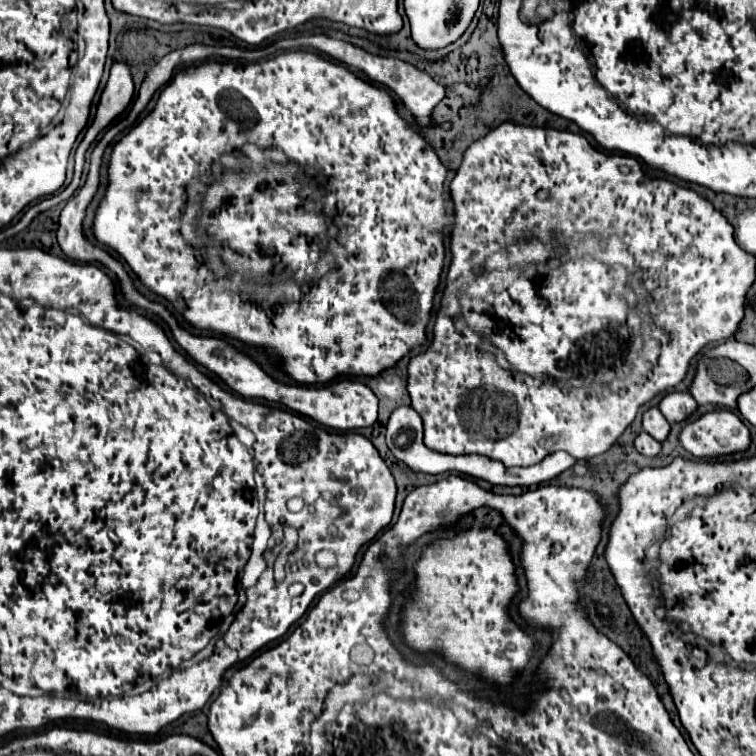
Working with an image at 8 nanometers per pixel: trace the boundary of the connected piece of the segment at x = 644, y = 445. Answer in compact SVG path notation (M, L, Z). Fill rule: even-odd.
M644 431L636 437L634 443L636 443L638 453L642 453L646 457L656 457L660 453L660 449L662 449L662 445L656 439L652 439L648 433L644 433Z

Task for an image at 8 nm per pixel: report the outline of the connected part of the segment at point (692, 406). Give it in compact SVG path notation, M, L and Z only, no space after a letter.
M670 393L660 401L660 411L670 423L680 423L696 411L696 401L690 393Z

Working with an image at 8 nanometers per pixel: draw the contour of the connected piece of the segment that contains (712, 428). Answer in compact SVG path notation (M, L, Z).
M716 409L688 423L680 433L680 443L700 459L728 457L750 447L750 431L736 413Z

